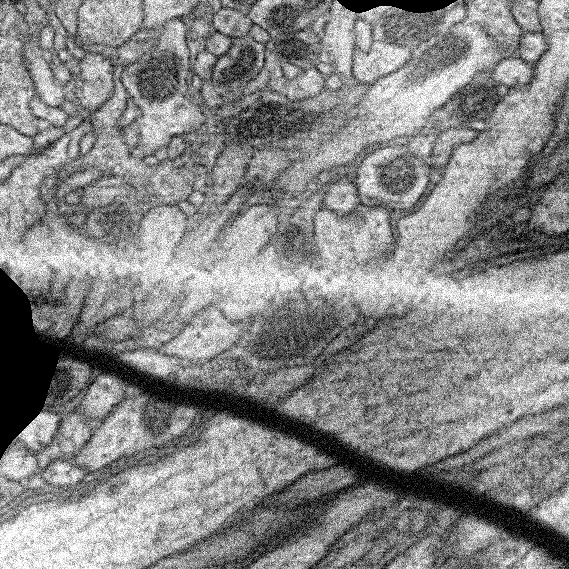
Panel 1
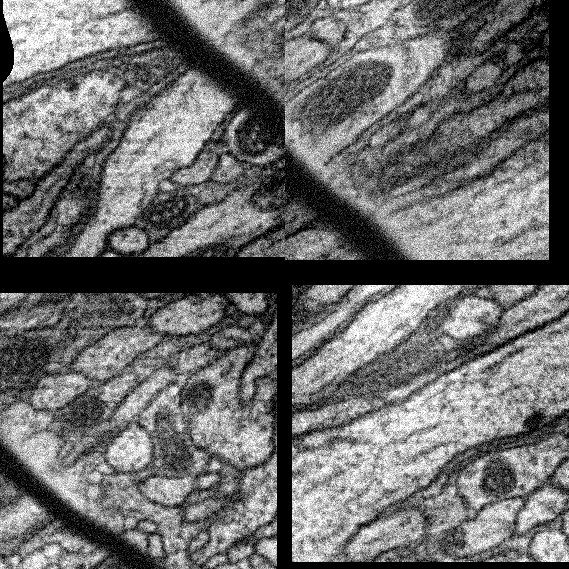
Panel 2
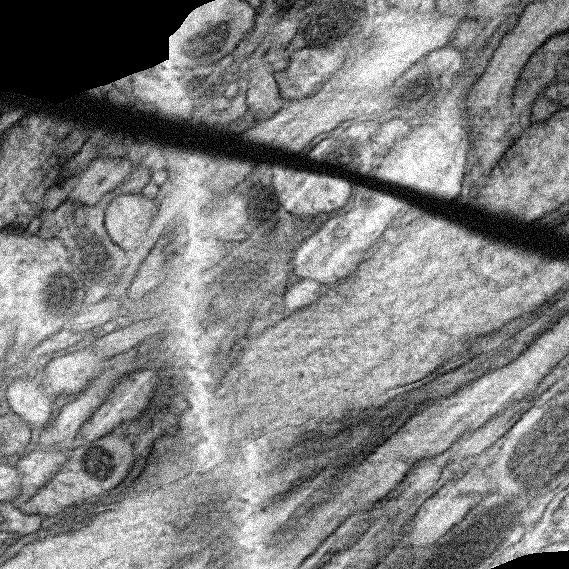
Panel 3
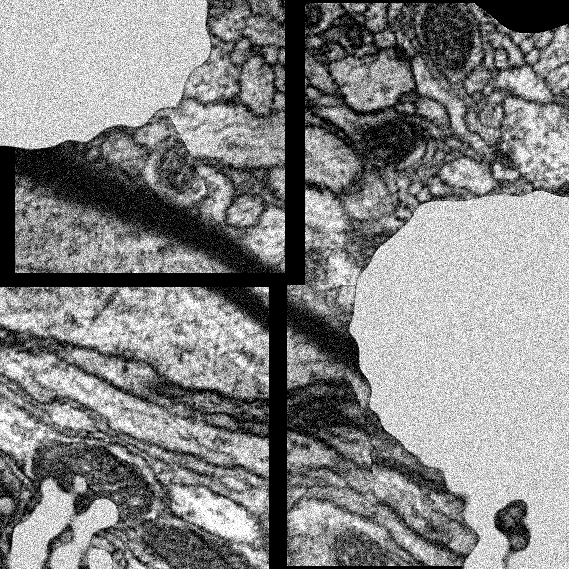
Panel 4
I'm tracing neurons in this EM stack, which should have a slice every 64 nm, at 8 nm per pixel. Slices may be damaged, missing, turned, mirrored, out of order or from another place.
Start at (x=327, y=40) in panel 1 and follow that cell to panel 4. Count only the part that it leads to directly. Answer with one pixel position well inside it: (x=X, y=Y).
(x=256, y=93)

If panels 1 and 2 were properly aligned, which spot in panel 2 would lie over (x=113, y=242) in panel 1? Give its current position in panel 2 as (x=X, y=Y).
(x=180, y=445)

